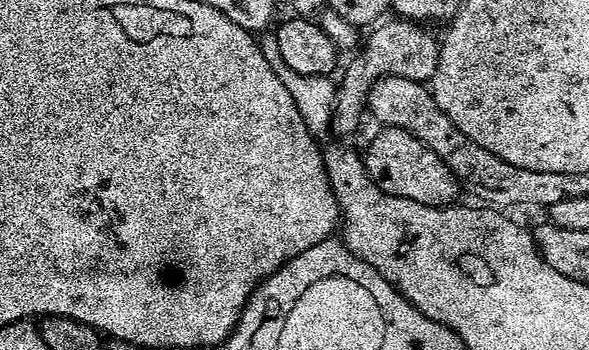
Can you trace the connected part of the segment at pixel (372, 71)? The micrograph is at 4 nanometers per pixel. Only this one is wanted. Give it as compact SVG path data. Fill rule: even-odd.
M399 17L392 21L377 24L366 39L363 40L356 56L344 69L342 79L337 82L335 105L332 107L331 134L338 139L354 134L366 113L369 89L377 78L387 75L406 77L407 80L419 83L431 82L437 71L437 61L440 56L439 40L433 36L427 26L409 19ZM360 53L360 54L359 54Z

